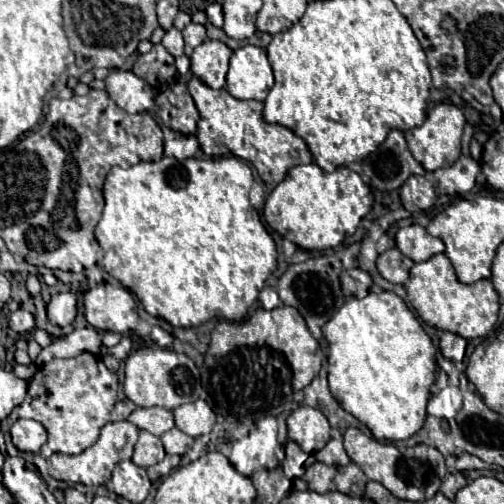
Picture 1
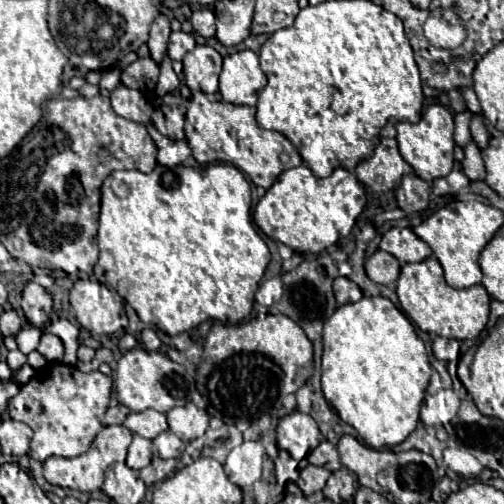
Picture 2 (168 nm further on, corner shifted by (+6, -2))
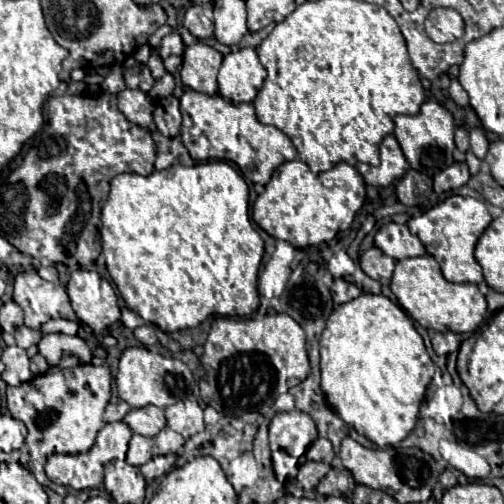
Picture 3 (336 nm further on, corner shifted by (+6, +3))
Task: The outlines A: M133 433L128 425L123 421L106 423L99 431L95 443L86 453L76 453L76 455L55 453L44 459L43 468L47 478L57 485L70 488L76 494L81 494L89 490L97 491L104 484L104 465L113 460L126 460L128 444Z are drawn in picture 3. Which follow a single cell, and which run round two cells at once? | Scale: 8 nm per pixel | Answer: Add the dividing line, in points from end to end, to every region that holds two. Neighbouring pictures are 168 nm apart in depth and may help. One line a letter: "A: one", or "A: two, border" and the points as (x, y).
A: one

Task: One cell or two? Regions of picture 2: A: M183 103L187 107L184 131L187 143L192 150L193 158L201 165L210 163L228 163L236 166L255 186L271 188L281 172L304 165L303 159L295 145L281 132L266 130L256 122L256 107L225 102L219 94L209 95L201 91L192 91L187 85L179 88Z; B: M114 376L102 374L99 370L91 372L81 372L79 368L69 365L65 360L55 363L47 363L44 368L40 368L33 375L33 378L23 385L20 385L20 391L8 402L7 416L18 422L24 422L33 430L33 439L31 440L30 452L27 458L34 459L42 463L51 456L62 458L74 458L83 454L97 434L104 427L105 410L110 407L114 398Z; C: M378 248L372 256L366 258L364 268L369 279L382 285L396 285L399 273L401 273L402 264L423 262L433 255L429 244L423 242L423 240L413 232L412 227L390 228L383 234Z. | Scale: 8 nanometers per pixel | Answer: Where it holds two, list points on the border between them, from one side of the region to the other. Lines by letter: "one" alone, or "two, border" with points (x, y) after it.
A: one
B: one
C: two, border (379, 249), (388, 251), (401, 265)

